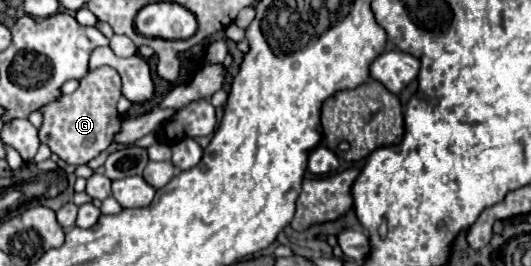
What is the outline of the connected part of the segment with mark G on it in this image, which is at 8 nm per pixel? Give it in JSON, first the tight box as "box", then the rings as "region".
{"box":[38,67,122,165],"region":[[[98,67],[90,71],[72,95],[62,95],[40,109],[44,117],[42,127],[38,129],[40,143],[48,145],[52,153],[68,165],[86,165],[98,157],[110,147],[122,129],[122,117],[116,109],[116,103],[122,97],[120,85],[120,75],[112,67]]]}

